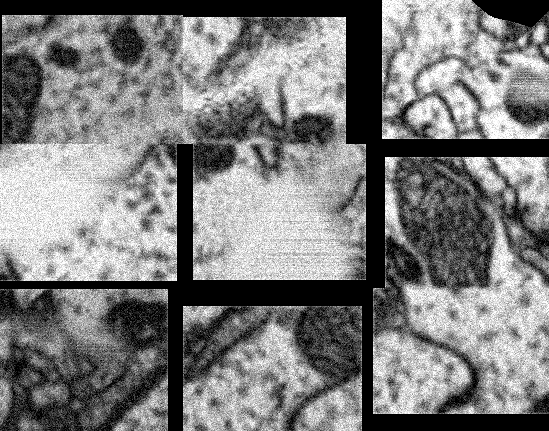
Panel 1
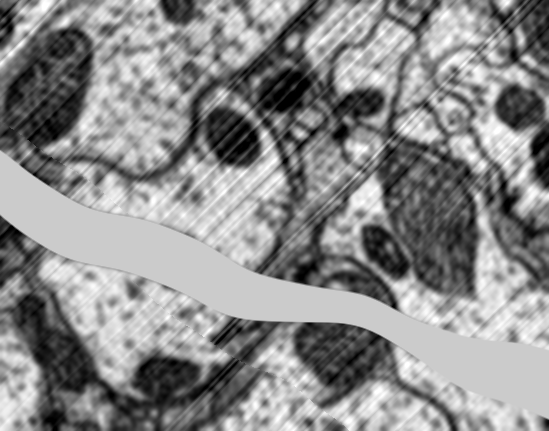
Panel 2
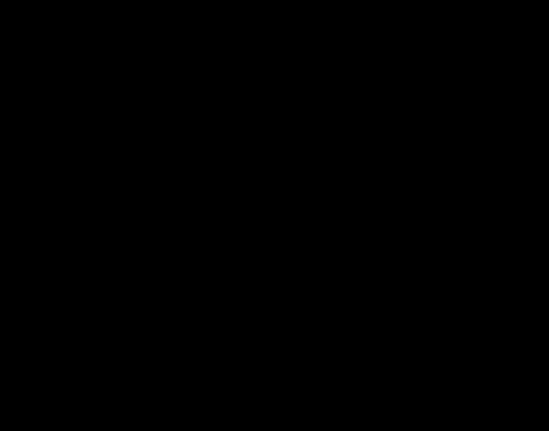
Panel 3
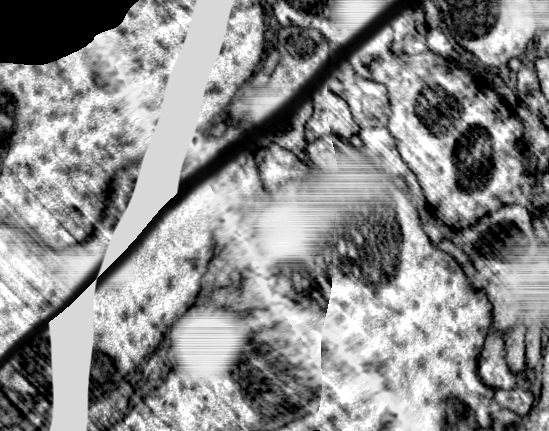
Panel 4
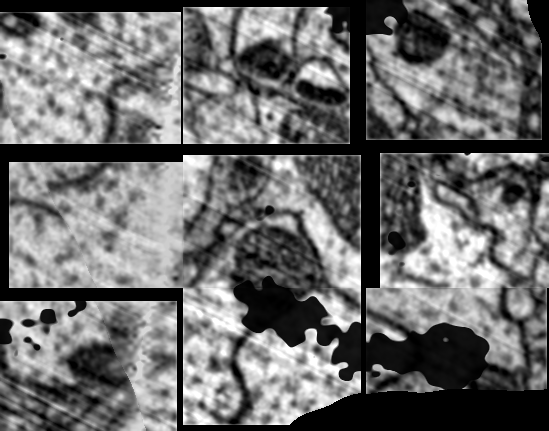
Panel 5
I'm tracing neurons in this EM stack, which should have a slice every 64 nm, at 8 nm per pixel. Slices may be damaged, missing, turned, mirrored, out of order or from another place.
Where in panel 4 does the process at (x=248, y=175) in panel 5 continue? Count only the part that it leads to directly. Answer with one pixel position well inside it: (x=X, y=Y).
(x=239, y=197)

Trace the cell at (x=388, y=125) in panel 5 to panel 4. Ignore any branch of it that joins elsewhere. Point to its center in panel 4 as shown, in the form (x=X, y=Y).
(x=379, y=148)

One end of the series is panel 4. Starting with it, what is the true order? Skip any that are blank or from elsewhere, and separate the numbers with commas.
4, 2, 1, 5

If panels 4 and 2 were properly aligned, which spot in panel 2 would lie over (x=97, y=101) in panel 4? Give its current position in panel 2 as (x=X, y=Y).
(x=171, y=30)

